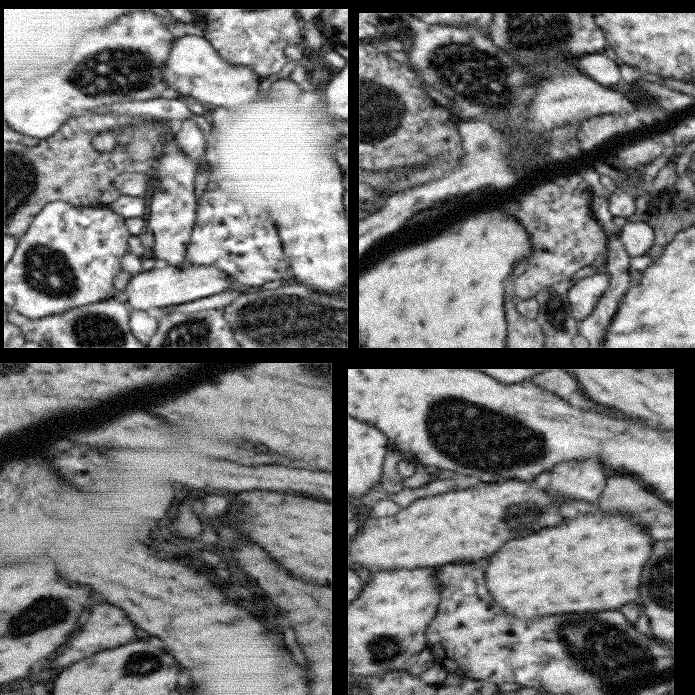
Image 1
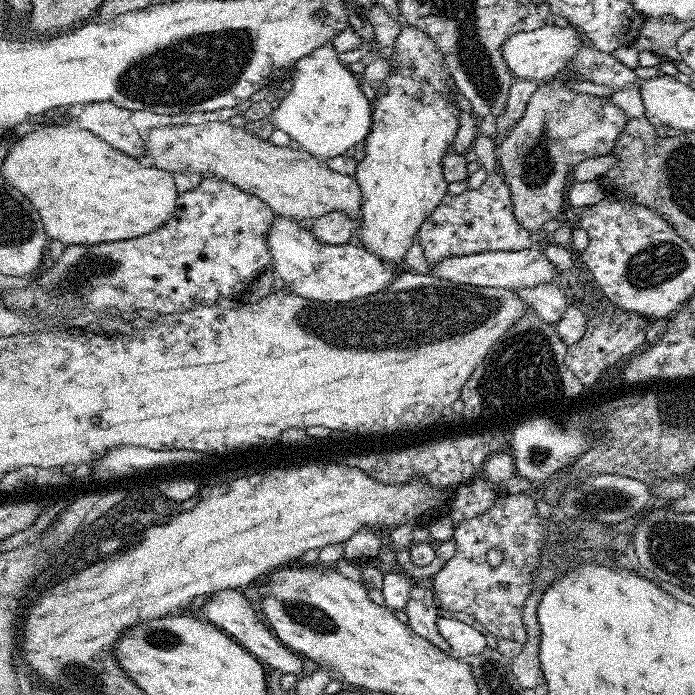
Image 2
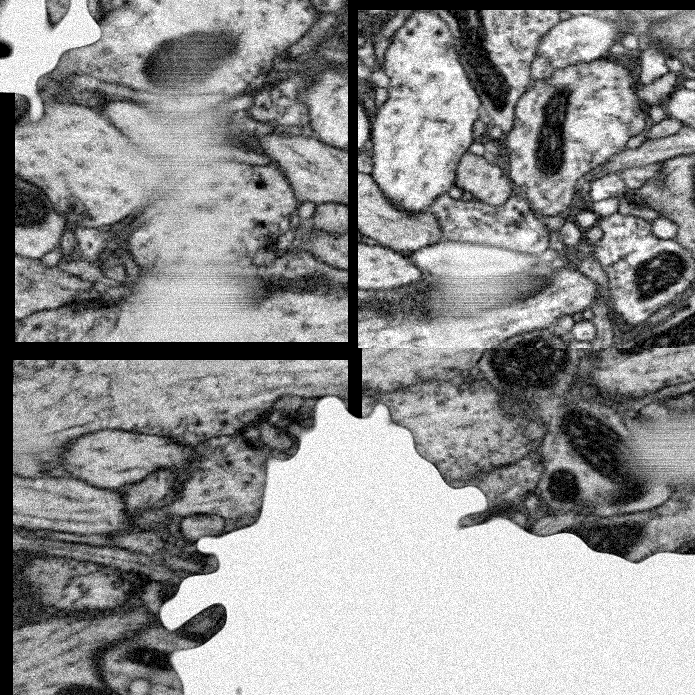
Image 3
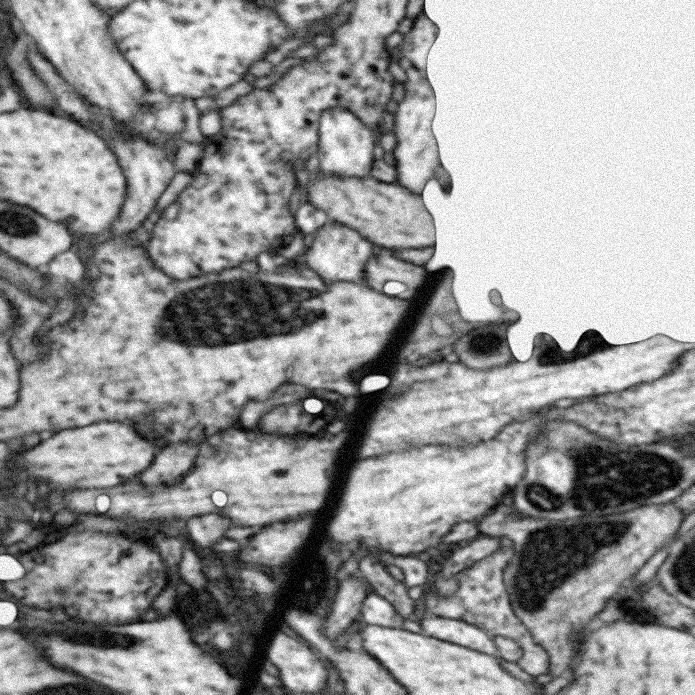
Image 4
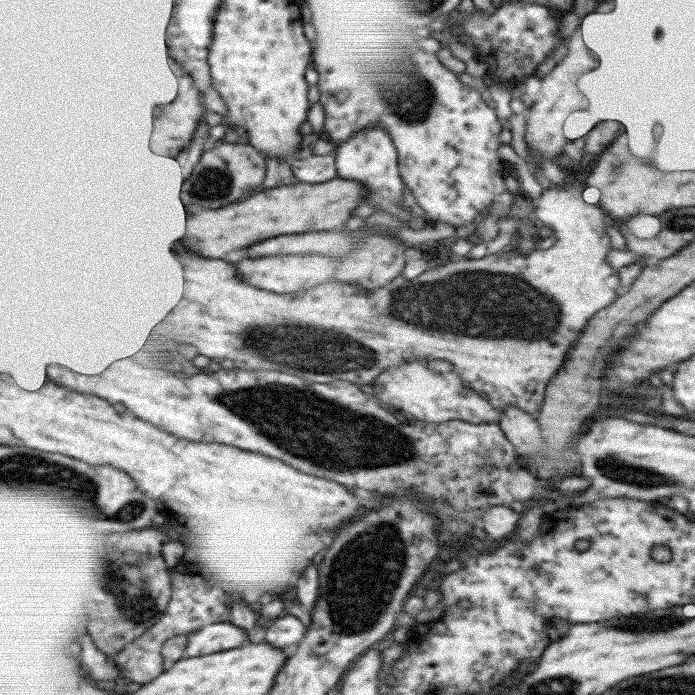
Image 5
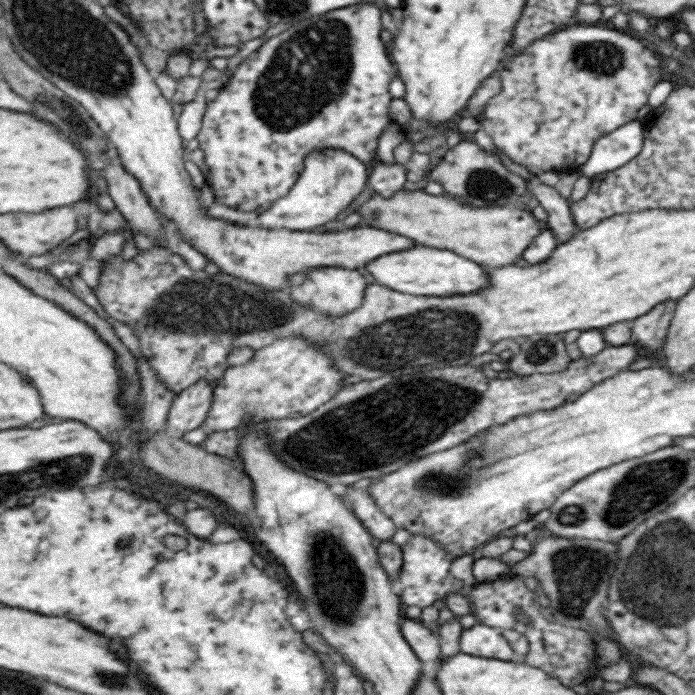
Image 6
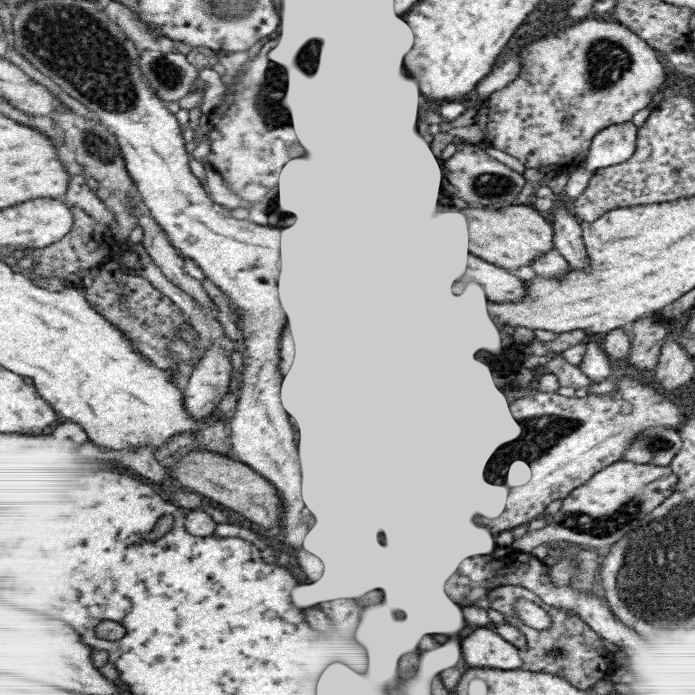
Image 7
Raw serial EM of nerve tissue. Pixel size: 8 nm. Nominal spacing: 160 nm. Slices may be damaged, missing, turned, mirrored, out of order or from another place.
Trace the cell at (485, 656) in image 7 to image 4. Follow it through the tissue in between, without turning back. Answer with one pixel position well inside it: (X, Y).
(465, 634)

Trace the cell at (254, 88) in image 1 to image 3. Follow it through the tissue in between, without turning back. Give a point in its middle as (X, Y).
(581, 40)

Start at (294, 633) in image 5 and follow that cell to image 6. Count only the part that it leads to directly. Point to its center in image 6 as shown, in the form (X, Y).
(427, 648)

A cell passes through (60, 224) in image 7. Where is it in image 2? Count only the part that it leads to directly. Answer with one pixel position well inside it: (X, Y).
(3, 233)

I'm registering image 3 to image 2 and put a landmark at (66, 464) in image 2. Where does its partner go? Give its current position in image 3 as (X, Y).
(74, 453)

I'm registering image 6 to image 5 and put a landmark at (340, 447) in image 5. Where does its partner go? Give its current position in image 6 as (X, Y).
(354, 447)

